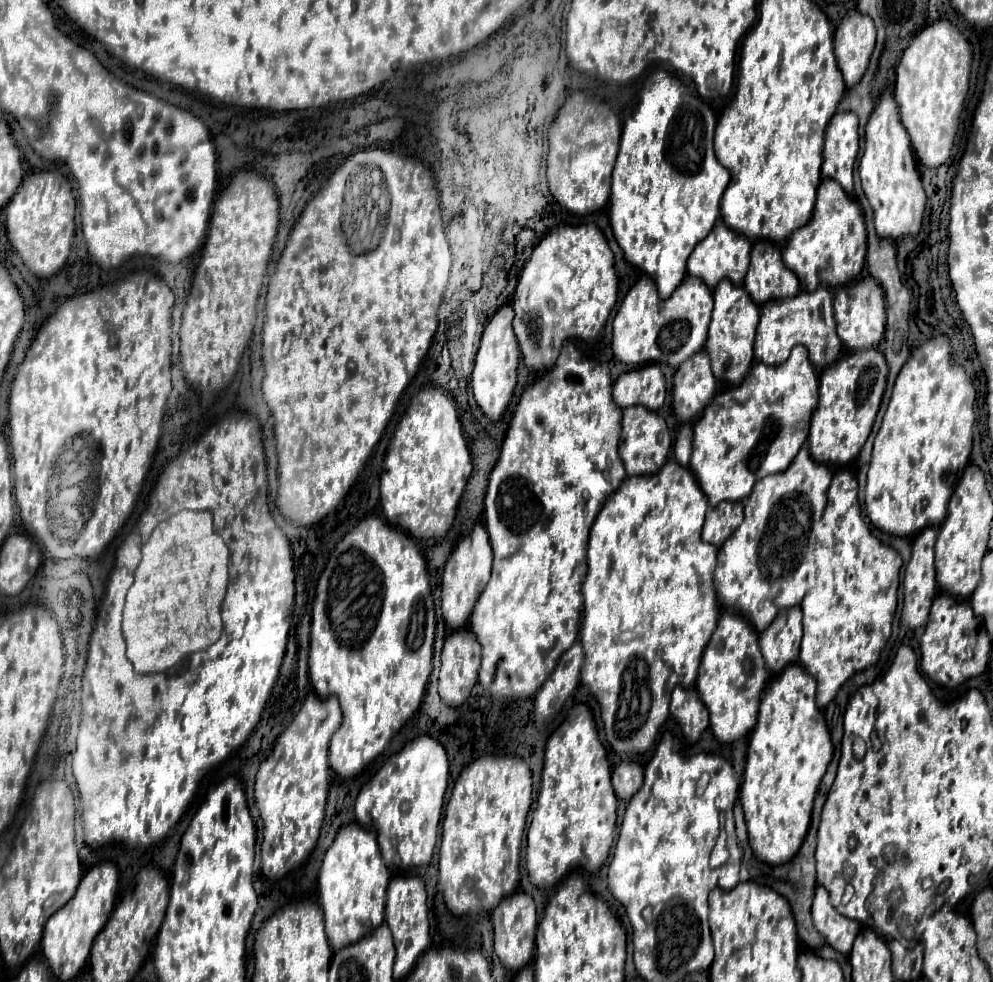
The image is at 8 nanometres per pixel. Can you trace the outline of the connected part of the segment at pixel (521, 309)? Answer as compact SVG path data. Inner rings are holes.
M594 224L558 226L552 232L548 232L534 248L530 260L526 262L512 300L514 308L512 326L526 368L538 374L546 374L556 364L558 352L568 338L580 338L586 342L602 338L602 330L606 326L612 308L616 306L616 300L618 300L618 278L614 270L614 258L602 232Z

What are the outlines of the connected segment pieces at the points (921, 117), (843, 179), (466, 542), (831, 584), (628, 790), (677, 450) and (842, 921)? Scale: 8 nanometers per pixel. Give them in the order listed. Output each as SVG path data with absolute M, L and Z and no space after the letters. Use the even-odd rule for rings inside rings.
M940 20L914 36L896 68L894 98L900 120L910 134L918 162L926 168L938 168L950 156L970 88L970 62L972 52L968 40L950 22Z
M838 110L824 136L822 176L836 180L848 194L854 190L854 162L860 150L858 116Z
M476 524L474 530L458 542L454 548L452 556L446 562L444 576L442 576L442 616L446 624L454 630L462 628L468 624L468 618L472 614L472 608L482 594L482 588L490 580L490 570L492 570L492 548L488 534L482 524Z
M842 470L834 476L826 504L826 548L818 548L816 584L804 596L804 638L800 660L816 678L816 704L824 710L842 684L860 670L876 666L892 634L892 618L898 604L900 554L872 536L862 520L854 474Z
M622 762L620 766L616 766L612 772L612 786L616 790L616 796L620 800L630 800L630 796L634 796L634 792L638 792L638 788L642 786L642 776L642 766L634 762Z
M684 424L680 428L678 438L676 438L676 444L674 444L674 458L678 460L678 464L688 466L690 454L692 454L692 426L690 424Z
M822 886L816 888L812 904L812 920L816 930L828 942L828 946L832 946L842 954L848 954L852 950L852 944L862 928L856 920L850 920L834 910L834 906L828 900L828 892Z

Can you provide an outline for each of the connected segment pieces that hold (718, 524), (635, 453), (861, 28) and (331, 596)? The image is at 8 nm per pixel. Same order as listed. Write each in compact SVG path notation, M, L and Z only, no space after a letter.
M730 500L710 508L702 528L702 540L720 548L724 540L734 532L734 528L738 528L742 522L742 504L744 502L740 500Z
M642 406L622 410L618 456L620 456L628 476L642 476L642 474L658 472L658 468L666 462L668 452L670 452L670 432L668 432L668 426L662 416L658 416L656 412L650 412L648 408L642 408Z
M846 14L836 30L834 52L842 72L846 90L860 84L876 44L876 28L872 18L864 14Z
M368 516L364 520L360 520L334 548L334 552L330 554L326 568L318 580L318 588L316 588L316 600L314 600L314 610L312 610L312 632L310 632L310 658L308 658L308 666L310 666L310 680L312 686L316 690L316 694L320 698L328 698L328 696L336 696L342 708L342 724L336 730L336 734L332 736L330 742L330 750L328 750L328 762L330 768L340 776L340 778L352 778L356 774L360 774L370 762L374 762L388 746L388 742L392 740L392 736L418 712L424 692L426 692L426 684L428 678L432 674L432 654L434 654L434 632L436 632L436 616L434 616L434 602L432 602L432 592L430 592L430 580L428 580L428 572L426 572L426 562L422 558L422 554L416 550L414 542L410 538L406 538L402 532L394 530L388 522L384 522L378 516Z

